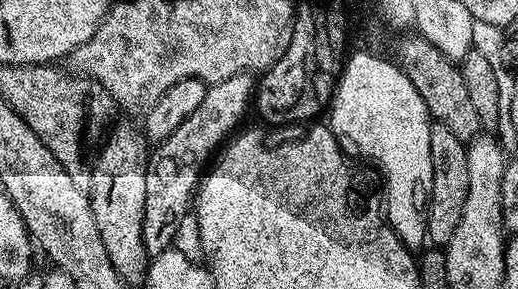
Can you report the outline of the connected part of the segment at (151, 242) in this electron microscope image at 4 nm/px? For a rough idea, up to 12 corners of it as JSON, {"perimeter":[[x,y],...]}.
{"perimeter":[[255,76],[209,84],[149,152],[147,256],[173,248],[204,168],[251,106]]}

